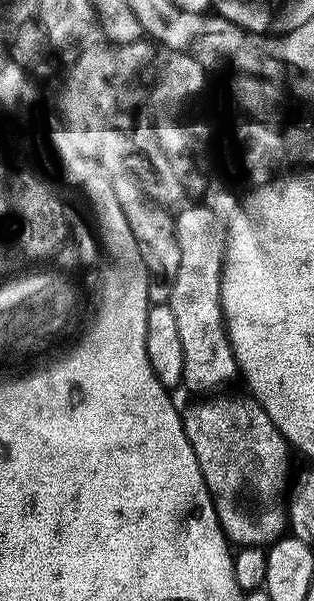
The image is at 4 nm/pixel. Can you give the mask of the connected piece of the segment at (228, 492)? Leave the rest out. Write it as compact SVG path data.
M249 395L214 396L211 400L202 400L181 413L182 429L196 454L200 474L210 491L214 509L222 532L231 545L243 548L269 546L279 539L288 528L288 504L282 495L286 492L286 483L291 483L290 455L292 449L286 443L280 430L268 418L266 411L258 401Z

